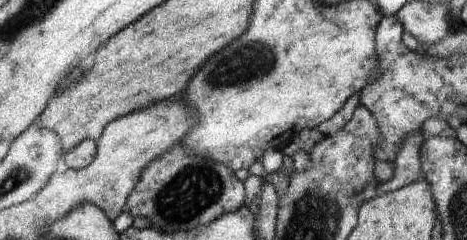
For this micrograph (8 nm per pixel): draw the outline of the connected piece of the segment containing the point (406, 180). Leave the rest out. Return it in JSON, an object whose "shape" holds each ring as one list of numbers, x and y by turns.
{"shape":[[422,132,409,134,395,158,395,169,391,180,379,183,377,196,380,197,389,191,397,191,422,178,420,152,425,141]]}

